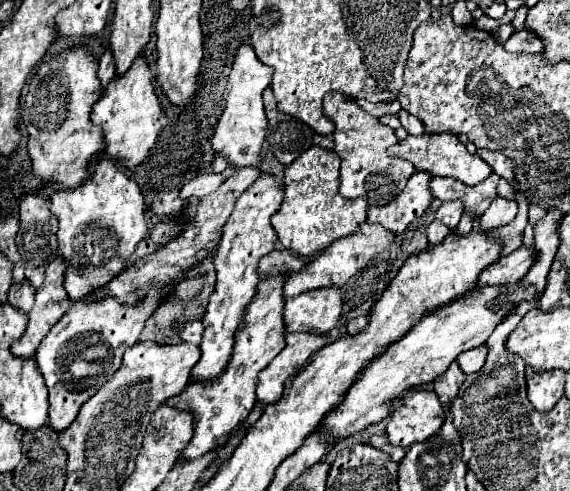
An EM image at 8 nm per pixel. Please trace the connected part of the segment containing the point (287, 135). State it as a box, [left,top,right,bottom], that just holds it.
[264,87,314,165]

